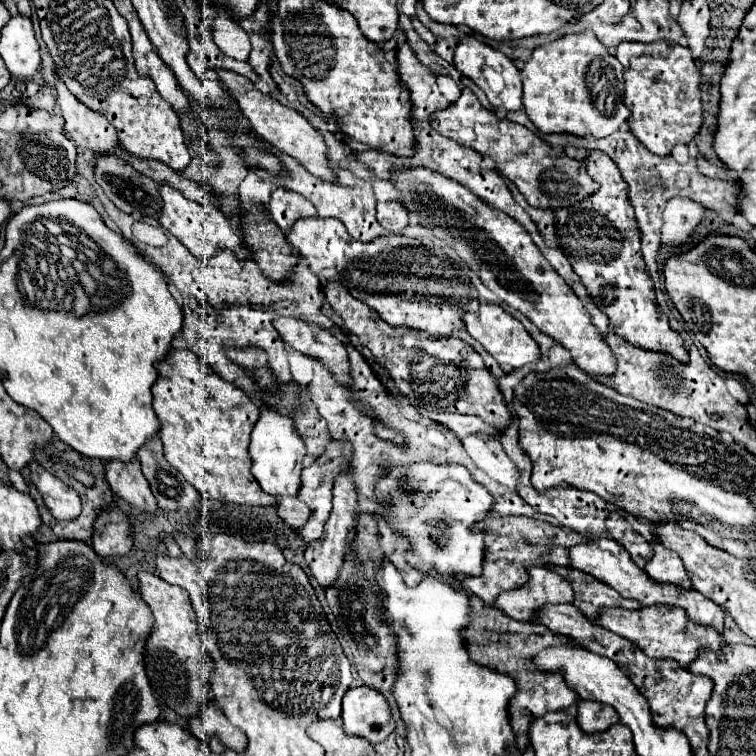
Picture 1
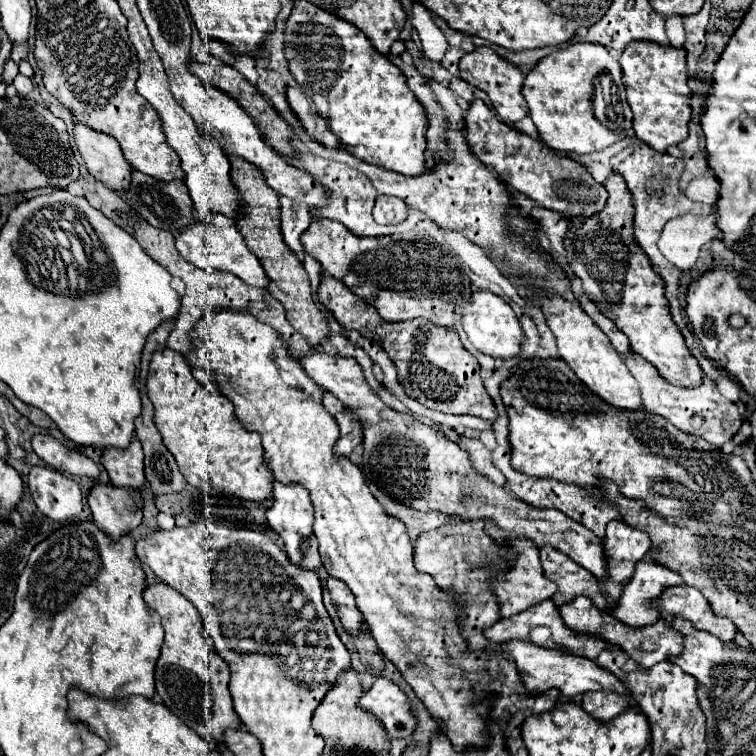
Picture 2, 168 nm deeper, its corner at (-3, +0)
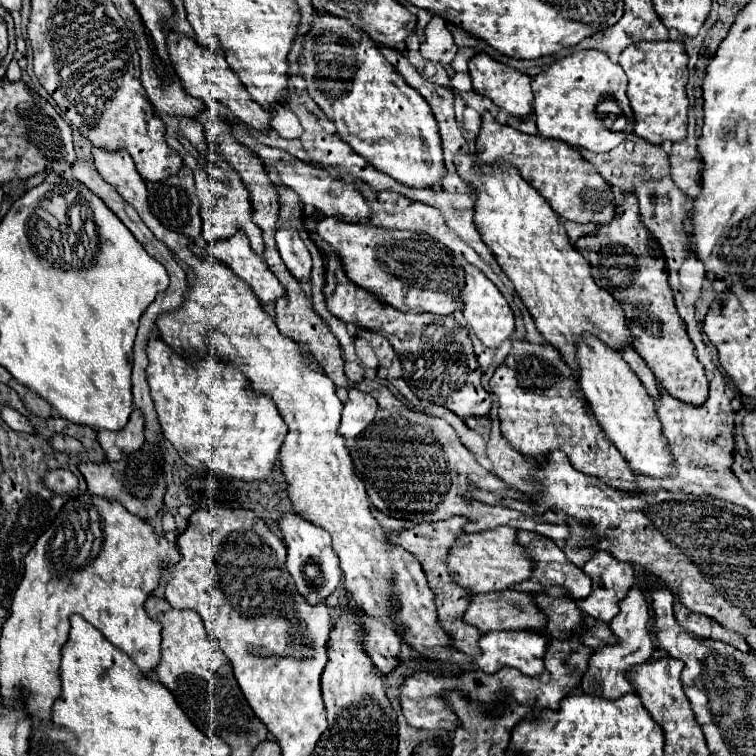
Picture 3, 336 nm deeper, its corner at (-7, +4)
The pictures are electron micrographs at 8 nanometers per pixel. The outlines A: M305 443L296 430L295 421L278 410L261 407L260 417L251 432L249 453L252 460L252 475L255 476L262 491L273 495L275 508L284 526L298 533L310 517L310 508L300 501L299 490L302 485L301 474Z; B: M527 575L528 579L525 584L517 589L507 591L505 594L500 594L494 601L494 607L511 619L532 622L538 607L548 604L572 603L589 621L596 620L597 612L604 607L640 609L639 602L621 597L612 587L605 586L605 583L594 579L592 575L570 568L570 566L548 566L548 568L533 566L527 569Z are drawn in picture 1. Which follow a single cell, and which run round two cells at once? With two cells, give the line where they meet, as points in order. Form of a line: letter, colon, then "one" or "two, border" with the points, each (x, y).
A: one
B: two, border (548, 568), (559, 573), (568, 582), (573, 594), (572, 602)

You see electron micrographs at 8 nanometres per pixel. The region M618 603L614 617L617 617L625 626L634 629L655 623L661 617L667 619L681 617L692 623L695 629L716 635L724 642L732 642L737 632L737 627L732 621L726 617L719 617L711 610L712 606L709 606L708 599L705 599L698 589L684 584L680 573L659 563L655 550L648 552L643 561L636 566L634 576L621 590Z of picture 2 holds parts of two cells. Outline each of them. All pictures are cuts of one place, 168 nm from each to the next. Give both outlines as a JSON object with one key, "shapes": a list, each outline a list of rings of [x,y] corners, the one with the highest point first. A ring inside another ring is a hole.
{"shapes":[[[[651,550],[651,552],[646,554],[643,561],[636,566],[632,579],[628,581],[627,585],[623,586],[618,600],[617,611],[614,611],[613,615],[624,623],[625,626],[630,626],[634,629],[655,623],[662,616],[657,611],[657,608],[652,607],[651,603],[655,602],[667,587],[680,584],[684,584],[682,575],[673,569],[669,569],[667,565],[659,563],[657,552]]],[[[686,584],[667,587],[651,604],[663,618],[681,617],[692,623],[695,629],[716,635],[724,642],[734,640],[736,625],[726,617],[716,615],[708,599],[696,588]]]]}

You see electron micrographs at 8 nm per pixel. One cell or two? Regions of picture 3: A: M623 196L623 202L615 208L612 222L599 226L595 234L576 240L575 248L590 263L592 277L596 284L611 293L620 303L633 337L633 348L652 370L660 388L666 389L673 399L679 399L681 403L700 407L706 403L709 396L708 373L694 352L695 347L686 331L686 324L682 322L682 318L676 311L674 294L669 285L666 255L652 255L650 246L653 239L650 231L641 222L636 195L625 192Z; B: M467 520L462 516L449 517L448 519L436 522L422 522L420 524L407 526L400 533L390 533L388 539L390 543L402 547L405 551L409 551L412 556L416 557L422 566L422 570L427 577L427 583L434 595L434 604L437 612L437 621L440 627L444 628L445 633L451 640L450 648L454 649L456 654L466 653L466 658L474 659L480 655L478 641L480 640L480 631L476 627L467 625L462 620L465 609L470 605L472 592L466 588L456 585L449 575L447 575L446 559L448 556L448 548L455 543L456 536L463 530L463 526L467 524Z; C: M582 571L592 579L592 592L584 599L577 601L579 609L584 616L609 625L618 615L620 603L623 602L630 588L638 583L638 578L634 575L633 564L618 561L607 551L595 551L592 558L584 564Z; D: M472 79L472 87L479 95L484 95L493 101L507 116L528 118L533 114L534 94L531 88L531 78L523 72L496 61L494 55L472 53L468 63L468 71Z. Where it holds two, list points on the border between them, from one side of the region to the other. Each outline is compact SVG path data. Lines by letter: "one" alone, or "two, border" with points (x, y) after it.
A: one
B: one
C: one
D: one

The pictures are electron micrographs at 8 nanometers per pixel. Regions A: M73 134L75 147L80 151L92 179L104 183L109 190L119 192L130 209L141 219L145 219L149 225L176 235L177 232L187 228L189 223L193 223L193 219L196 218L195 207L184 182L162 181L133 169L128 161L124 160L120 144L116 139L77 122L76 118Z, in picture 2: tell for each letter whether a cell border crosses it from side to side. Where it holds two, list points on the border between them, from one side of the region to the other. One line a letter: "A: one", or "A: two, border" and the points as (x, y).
A: two, border (132, 167), (130, 182), (127, 188), (118, 191)

